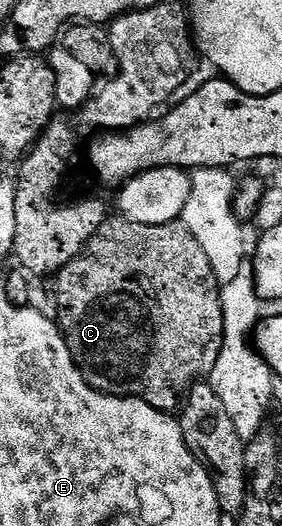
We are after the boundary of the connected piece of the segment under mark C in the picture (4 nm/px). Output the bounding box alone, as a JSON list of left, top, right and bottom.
[53,214,224,414]

